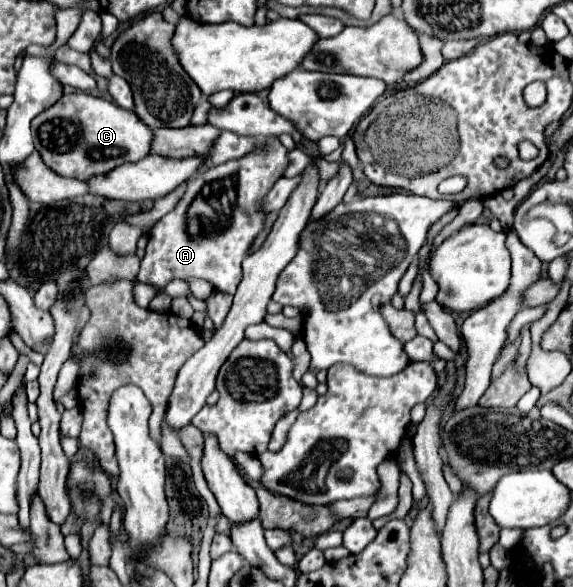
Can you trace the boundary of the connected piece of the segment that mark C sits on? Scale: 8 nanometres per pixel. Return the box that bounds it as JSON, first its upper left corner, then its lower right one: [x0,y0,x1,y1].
[32,92,154,180]

